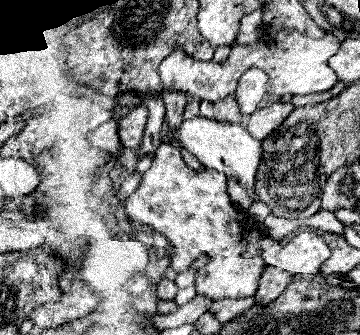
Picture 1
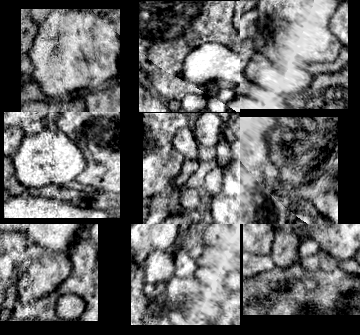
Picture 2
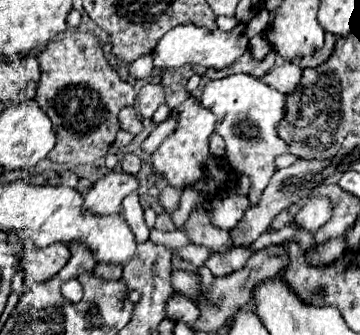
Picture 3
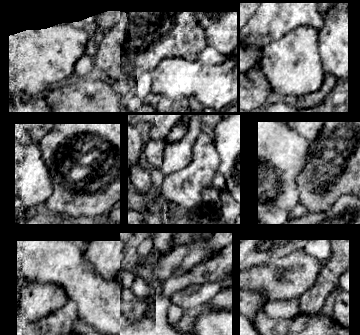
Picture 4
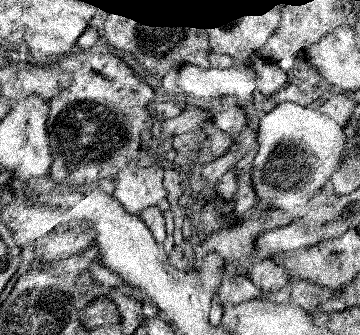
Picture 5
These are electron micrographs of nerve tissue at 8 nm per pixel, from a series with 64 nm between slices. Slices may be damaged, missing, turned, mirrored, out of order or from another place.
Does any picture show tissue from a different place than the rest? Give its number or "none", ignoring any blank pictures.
none

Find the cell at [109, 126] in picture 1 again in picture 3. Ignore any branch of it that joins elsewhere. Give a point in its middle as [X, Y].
[127, 119]

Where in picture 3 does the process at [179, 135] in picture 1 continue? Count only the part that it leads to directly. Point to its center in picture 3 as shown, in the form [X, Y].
[247, 106]

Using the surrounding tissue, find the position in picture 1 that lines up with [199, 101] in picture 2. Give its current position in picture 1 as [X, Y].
[138, 95]

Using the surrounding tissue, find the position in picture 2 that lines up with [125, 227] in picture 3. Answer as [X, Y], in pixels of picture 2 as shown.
[171, 256]

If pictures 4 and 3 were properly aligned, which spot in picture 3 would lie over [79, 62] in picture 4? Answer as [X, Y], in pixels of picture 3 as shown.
[68, 10]

